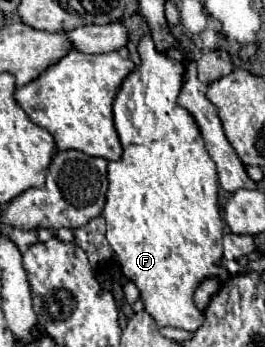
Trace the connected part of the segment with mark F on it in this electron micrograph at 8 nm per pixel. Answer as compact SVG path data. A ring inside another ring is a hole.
M143 37L141 43L139 43L139 55L141 55L141 65L135 67L133 73L129 73L129 77L123 81L117 97L115 97L115 103L113 103L113 113L115 113L115 129L119 133L119 139L121 139L121 145L123 145L123 157L119 161L111 161L109 163L109 189L107 189L107 201L105 201L105 209L103 209L103 217L107 221L107 241L121 265L121 271L123 275L133 281L141 293L141 301L145 305L145 311L161 325L169 325L169 327L179 327L179 329L185 329L185 331L197 331L205 317L203 317L203 311L199 311L193 303L193 293L195 289L199 287L201 281L205 279L219 279L219 281L227 281L229 279L229 273L225 271L225 267L221 265L221 257L223 257L223 247L221 247L221 237L223 237L223 221L221 221L221 215L219 215L219 183L217 183L217 171L215 171L215 163L213 159L209 157L205 145L203 145L203 139L201 139L201 133L199 133L199 127L195 123L195 119L191 117L191 113L187 109L181 109L177 105L177 97L179 97L179 91L181 91L181 85L183 85L183 51L177 47L177 49L169 49L165 53L157 51L151 37Z

